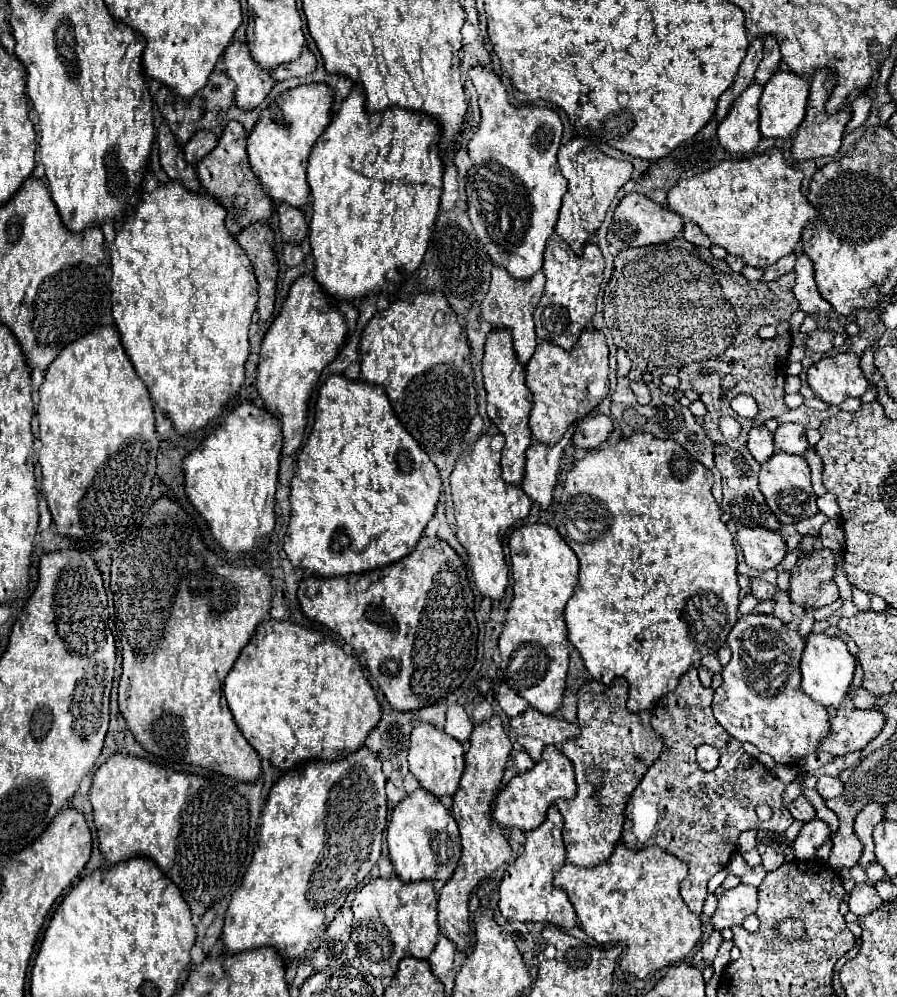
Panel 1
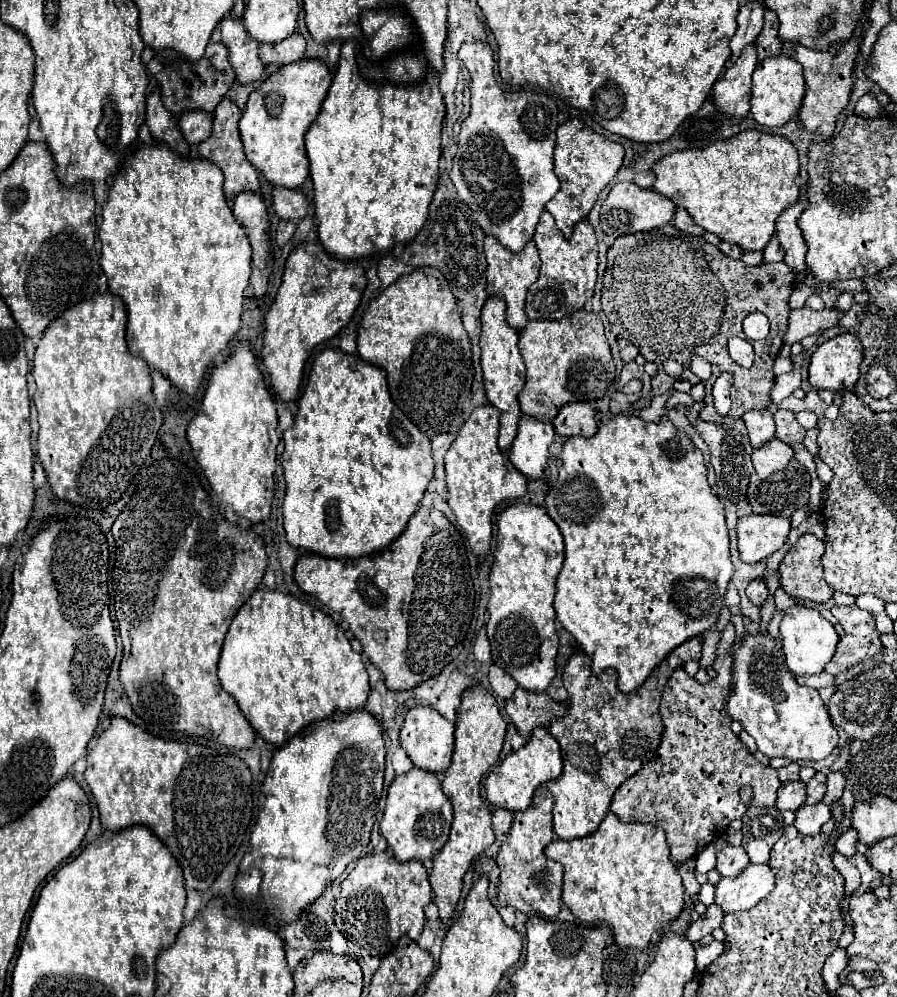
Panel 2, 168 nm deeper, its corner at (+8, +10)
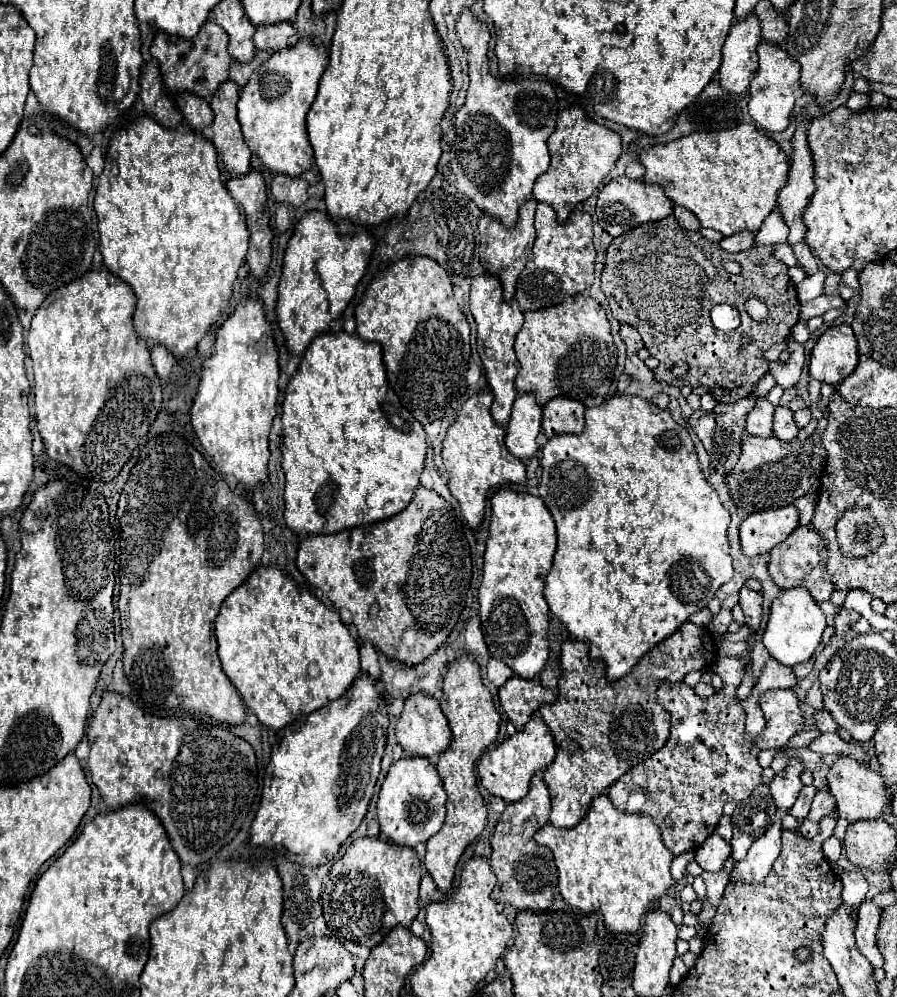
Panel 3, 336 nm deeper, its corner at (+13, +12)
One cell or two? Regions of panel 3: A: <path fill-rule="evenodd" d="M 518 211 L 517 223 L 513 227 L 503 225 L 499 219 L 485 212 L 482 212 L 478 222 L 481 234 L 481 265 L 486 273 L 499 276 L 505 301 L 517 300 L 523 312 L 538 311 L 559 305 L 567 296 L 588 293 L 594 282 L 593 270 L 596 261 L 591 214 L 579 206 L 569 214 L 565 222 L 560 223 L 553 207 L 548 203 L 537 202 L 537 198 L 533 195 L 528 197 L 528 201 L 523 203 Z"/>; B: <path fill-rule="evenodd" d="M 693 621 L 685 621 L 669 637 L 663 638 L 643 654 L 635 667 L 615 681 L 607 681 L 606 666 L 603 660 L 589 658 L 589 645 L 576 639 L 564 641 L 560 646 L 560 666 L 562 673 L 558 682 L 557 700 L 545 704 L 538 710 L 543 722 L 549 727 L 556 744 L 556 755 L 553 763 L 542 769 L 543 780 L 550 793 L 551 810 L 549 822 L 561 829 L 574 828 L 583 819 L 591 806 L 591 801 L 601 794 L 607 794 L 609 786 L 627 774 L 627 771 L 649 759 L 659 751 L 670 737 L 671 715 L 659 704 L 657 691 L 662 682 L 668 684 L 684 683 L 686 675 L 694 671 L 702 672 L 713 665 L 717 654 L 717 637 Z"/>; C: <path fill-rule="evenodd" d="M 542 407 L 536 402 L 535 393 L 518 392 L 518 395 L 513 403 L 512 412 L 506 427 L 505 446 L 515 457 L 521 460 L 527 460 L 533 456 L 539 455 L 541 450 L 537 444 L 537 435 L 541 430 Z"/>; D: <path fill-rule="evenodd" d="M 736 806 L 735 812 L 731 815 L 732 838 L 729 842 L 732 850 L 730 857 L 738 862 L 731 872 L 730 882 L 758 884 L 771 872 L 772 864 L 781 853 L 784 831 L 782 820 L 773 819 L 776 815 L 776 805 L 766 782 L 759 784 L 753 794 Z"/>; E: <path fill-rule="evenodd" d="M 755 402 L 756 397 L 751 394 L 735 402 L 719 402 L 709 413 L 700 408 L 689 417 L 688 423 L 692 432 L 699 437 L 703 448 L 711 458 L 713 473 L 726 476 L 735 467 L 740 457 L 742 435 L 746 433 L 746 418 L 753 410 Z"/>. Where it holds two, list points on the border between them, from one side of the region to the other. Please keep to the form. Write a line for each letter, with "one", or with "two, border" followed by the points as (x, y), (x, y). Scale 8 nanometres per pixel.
A: two, border (538, 202), (533, 217), (535, 235), (530, 255), (516, 279), (514, 298)
B: one
C: one
D: two, border (773, 819), (766, 831), (750, 845), (748, 851), (738, 862)
E: one

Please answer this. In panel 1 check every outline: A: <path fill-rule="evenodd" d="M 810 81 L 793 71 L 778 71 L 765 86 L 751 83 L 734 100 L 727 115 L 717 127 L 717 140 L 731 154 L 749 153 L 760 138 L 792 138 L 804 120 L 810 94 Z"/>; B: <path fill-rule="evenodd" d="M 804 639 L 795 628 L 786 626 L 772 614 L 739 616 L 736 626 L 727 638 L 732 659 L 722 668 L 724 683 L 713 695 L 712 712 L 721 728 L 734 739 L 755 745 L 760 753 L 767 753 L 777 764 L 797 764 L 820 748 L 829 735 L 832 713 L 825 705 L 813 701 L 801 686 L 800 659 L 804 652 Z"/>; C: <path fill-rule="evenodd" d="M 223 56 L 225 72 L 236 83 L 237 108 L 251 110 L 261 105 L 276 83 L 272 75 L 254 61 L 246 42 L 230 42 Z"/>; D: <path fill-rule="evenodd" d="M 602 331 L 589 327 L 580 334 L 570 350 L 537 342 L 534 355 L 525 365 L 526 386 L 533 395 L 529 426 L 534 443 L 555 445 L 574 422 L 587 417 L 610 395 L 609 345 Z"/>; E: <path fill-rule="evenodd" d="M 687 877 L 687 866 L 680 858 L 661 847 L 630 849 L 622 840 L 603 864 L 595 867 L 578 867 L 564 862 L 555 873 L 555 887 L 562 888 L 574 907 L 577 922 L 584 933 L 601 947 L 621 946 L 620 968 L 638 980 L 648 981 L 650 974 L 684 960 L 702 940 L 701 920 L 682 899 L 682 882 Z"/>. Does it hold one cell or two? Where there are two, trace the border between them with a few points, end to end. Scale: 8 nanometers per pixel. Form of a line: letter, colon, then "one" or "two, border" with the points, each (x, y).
A: two, border (764, 86), (758, 100), (758, 129), (762, 136)
B: one
C: one
D: one
E: one

